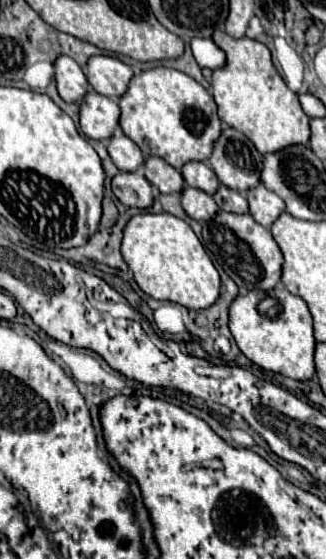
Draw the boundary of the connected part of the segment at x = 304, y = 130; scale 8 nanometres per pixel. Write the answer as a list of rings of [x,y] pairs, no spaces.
[[[215,30],[211,40],[225,52],[225,66],[213,70],[211,92],[217,102],[219,118],[243,132],[261,154],[277,152],[291,144],[309,142],[309,116],[303,112],[295,92],[287,88],[279,72],[271,62],[271,52],[263,42],[243,38],[231,38],[221,30]]]

